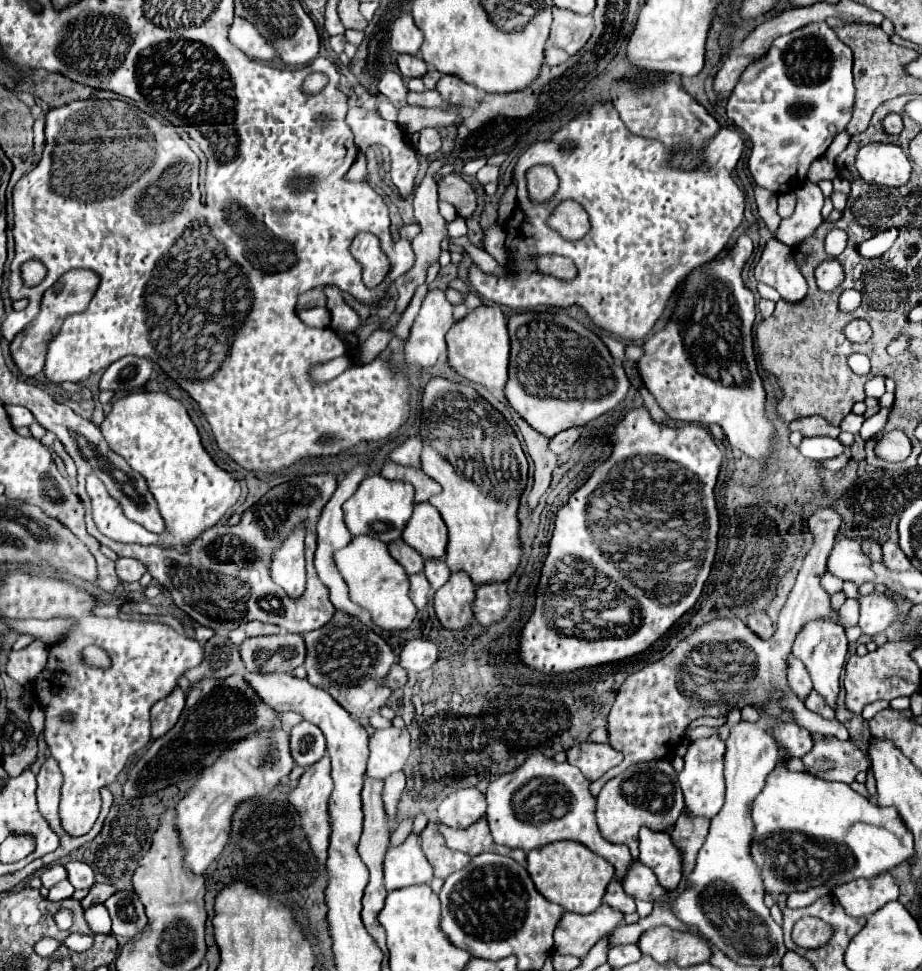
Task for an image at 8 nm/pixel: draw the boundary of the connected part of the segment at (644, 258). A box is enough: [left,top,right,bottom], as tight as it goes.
[469,101,745,341]

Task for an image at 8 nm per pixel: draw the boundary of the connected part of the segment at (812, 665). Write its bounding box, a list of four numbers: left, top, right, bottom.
[793,621,847,709]

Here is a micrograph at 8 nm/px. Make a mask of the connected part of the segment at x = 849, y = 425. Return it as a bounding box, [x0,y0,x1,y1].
[841,413,865,435]

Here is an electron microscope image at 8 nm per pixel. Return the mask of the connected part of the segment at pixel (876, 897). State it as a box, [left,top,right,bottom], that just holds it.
[833,873,899,917]

